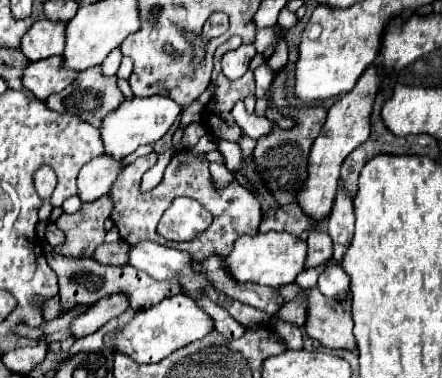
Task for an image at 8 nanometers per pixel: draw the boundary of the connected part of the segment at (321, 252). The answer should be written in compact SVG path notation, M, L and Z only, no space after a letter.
M309 231L309 251L307 251L307 267L321 265L323 261L331 259L333 255L333 241L329 233L323 231Z

